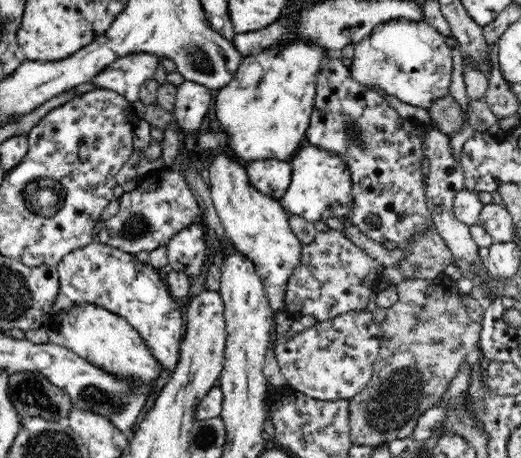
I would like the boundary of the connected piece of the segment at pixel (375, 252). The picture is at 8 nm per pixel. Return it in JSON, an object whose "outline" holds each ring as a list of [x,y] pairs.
{"outline":[[[348,217],[341,218],[344,226],[344,234],[358,248],[364,250],[368,256],[372,257],[382,267],[397,266],[404,258],[404,249],[397,247],[393,250],[388,250],[382,243],[374,241],[371,237],[364,235],[356,225],[353,225]]]}

